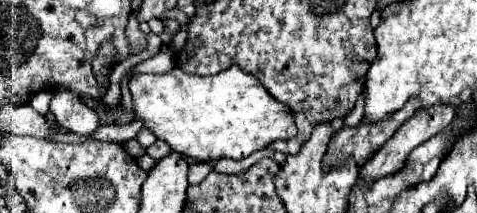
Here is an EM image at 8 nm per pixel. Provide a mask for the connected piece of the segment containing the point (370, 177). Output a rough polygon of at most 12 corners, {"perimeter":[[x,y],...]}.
{"perimeter":[[454,109],[416,111],[366,165],[366,185],[398,173],[410,151],[440,133]]}

